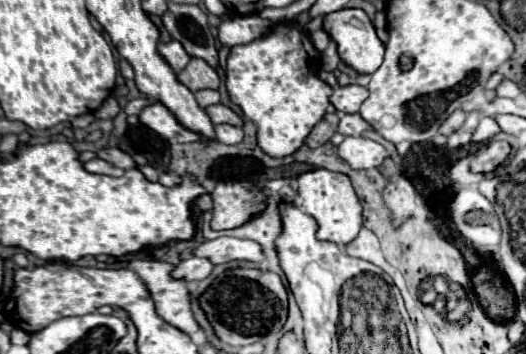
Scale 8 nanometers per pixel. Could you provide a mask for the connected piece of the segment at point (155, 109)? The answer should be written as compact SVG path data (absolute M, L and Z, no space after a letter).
M161 102L143 108L143 112L139 114L139 120L141 120L141 124L145 124L151 130L155 130L159 136L163 136L167 140L177 140L177 142L201 140L201 134L181 126L175 120L175 116L169 112L169 108L163 106Z

